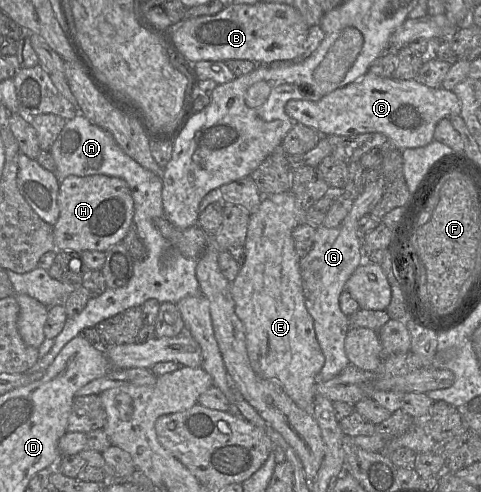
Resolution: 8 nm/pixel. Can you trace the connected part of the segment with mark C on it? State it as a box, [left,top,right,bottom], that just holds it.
[285,72,461,150]

